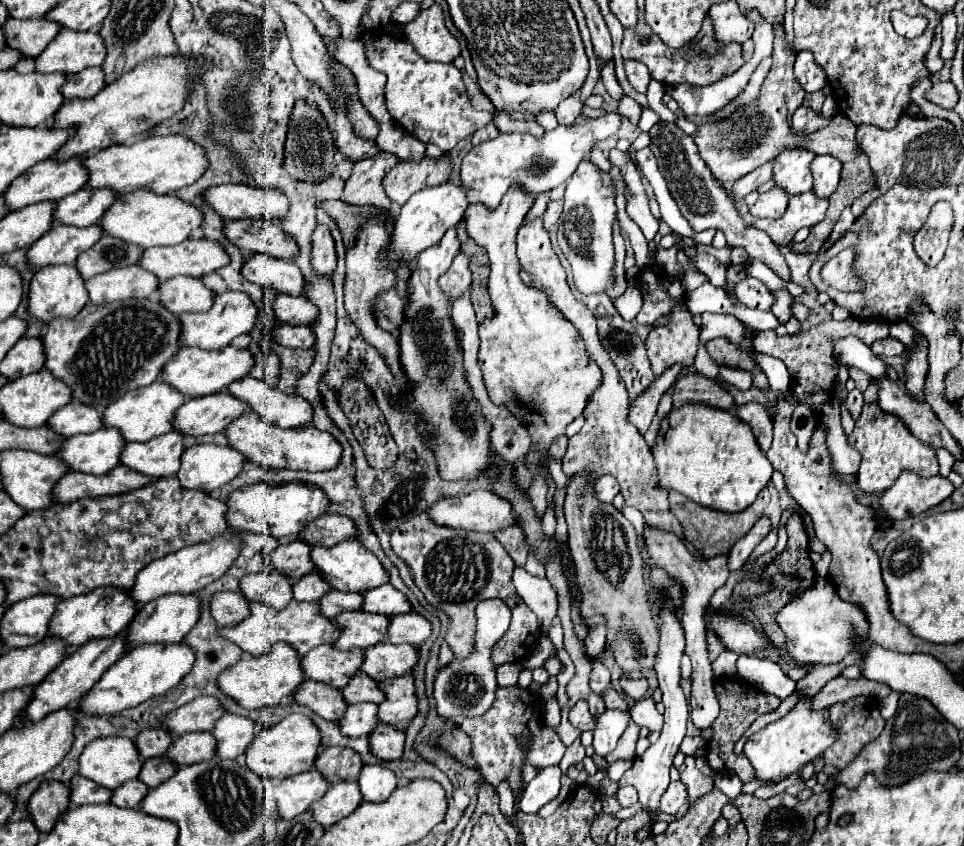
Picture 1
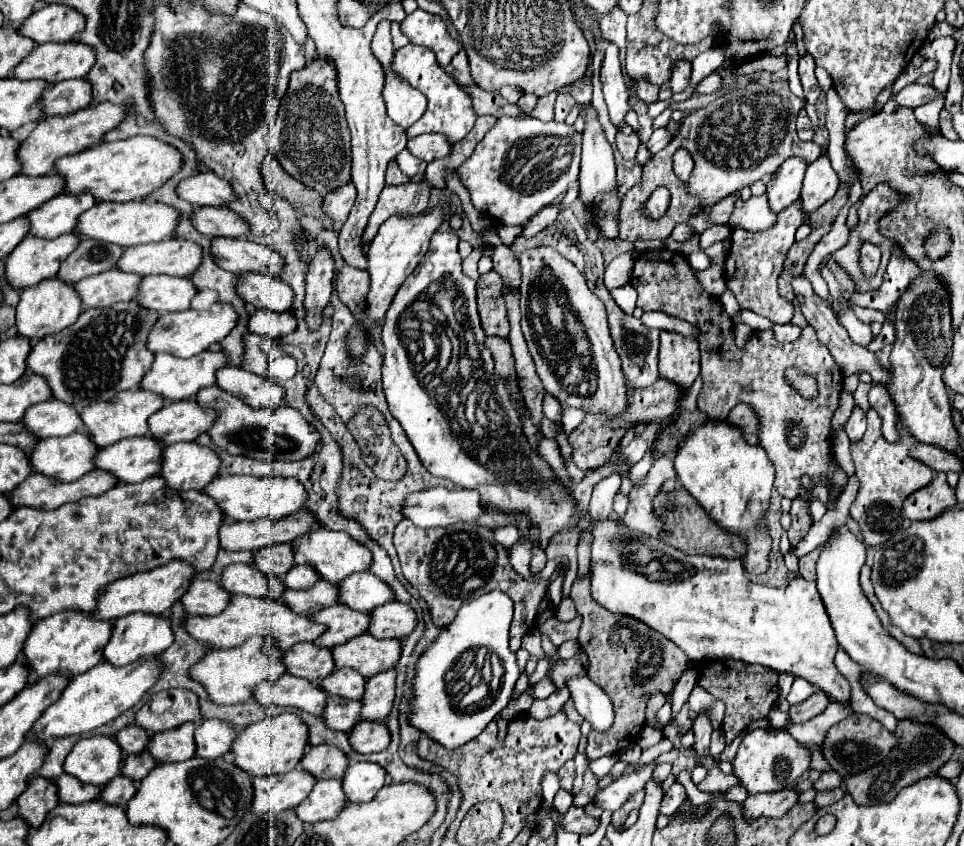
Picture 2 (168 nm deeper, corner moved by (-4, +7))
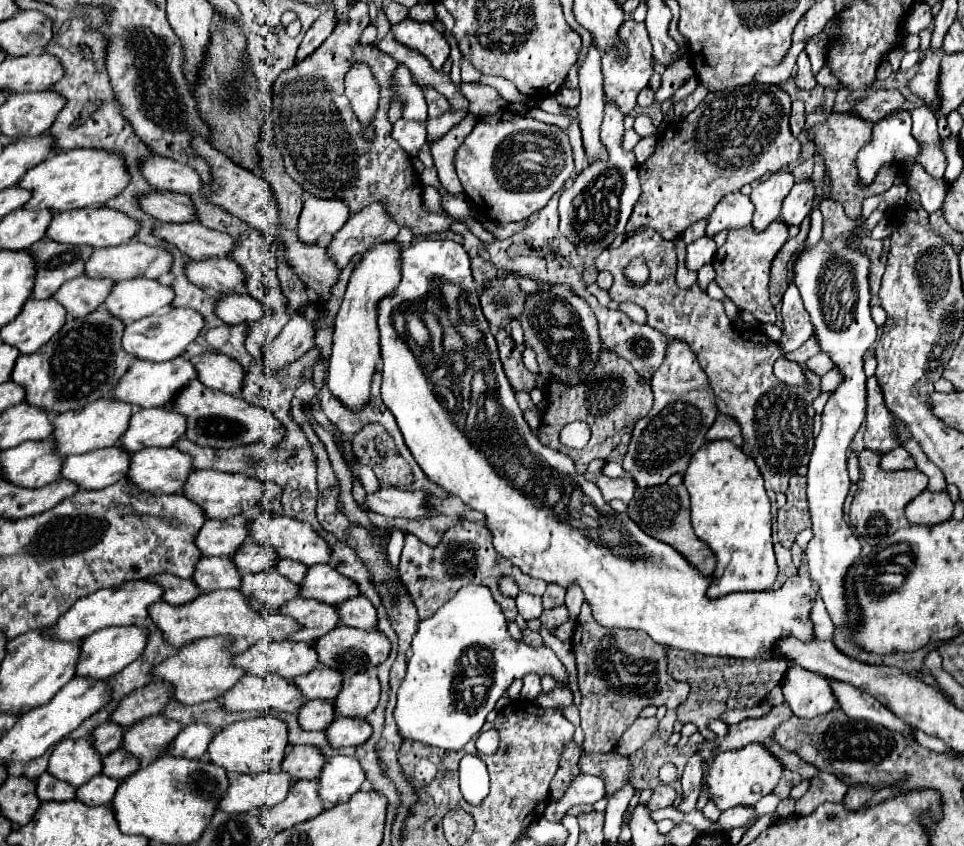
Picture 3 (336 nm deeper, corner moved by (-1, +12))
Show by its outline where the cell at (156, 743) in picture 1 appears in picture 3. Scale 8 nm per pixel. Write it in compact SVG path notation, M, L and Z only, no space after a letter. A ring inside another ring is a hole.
M111 721L91 731L91 743L99 751L99 755L109 755L111 751L115 751L121 745L121 739L123 739L123 729L119 725L113 725Z

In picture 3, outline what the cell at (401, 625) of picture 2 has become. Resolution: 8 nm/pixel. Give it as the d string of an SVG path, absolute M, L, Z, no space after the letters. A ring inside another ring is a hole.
M363 595L349 597L343 603L337 603L333 607L337 609L341 623L347 625L347 627L355 627L355 629L375 629L375 625L377 625L375 607Z

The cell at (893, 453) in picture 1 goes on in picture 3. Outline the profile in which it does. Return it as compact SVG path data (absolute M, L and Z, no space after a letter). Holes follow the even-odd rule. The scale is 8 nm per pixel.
M861 451L859 453L859 467L861 479L857 483L857 493L851 503L849 511L849 525L857 531L857 537L879 537L879 535L893 535L901 527L909 527L905 519L905 507L911 503L919 493L927 489L927 477L919 469L905 469L895 473L885 473L879 467L879 453Z

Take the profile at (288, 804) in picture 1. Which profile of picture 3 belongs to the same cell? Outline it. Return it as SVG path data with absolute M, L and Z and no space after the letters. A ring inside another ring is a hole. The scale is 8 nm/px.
M261 773L261 775L229 775L229 787L219 799L219 809L225 813L245 813L257 807L281 803L291 787L289 775Z

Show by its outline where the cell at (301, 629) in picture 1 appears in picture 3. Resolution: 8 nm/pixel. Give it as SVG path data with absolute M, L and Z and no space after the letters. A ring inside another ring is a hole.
M213 591L213 593L201 593L197 599L185 605L169 605L165 601L157 601L149 607L151 621L163 631L165 643L171 647L183 647L185 643L191 643L193 639L211 637L211 635L225 635L231 639L231 645L227 647L233 653L241 653L249 649L259 639L271 639L271 641L283 641L293 631L299 629L299 623L295 623L293 617L287 615L267 615L261 617L257 611L253 611L249 605L245 605L245 599L241 597L241 591Z

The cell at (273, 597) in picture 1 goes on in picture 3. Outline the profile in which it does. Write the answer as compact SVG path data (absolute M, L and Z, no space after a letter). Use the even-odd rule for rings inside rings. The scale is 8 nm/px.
M201 557L191 579L205 593L219 589L239 589L241 585L241 575L229 557Z

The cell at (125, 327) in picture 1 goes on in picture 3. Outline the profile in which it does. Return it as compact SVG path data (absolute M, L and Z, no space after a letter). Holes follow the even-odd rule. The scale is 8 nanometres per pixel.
M105 307L81 319L67 319L63 329L37 355L17 359L11 379L25 389L25 403L57 415L111 395L117 379L125 375L131 363L129 355L121 351L123 327L119 319L105 315Z

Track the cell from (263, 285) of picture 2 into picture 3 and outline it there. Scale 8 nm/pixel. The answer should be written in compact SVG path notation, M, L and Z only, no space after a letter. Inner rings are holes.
M227 257L189 259L189 263L185 263L185 275L193 285L211 289L215 295L243 291L241 267Z

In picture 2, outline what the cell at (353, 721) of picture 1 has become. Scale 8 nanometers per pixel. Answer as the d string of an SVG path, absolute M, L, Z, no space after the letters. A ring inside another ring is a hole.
M330 696L322 718L330 728L350 732L360 722L360 710L360 700L344 700L340 696Z

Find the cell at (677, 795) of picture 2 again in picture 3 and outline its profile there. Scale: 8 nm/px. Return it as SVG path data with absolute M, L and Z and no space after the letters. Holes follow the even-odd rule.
M657 785L653 789L651 799L645 803L645 807L651 811L657 811L657 809L673 805L673 801L675 801L675 789L671 785Z

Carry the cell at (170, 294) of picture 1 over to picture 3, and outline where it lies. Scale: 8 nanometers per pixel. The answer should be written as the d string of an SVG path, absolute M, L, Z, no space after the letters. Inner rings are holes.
M129 279L125 283L115 283L103 305L113 317L129 323L167 307L169 299L173 299L169 287L151 279Z

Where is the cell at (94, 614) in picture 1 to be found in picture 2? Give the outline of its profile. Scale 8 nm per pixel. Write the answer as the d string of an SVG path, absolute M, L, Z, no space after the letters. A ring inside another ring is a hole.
M82 610L56 612L44 620L38 620L38 624L32 626L32 632L28 634L28 640L24 644L24 656L34 676L38 678L44 678L52 672L76 676L100 662L104 644L108 644L110 634L112 634L112 622L98 620L92 612Z

